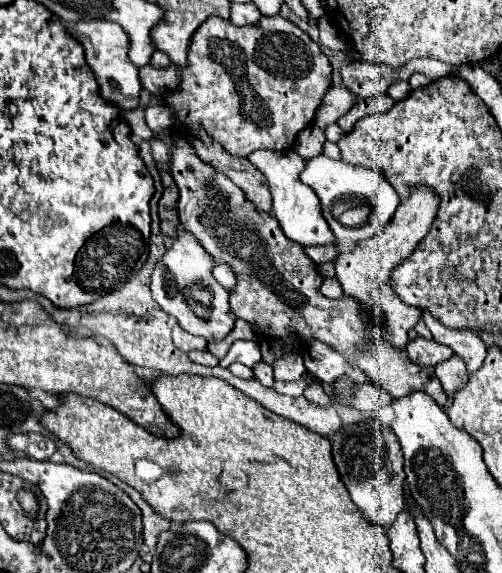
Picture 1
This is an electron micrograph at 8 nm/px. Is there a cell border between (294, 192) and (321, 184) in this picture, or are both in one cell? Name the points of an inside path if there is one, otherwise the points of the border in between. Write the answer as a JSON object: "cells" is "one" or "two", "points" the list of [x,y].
{"cells":"two","points":[[307,161],[305,168],[301,169],[301,174],[299,175],[300,182],[312,188],[315,195],[320,199],[321,215],[324,216],[336,237]]}

